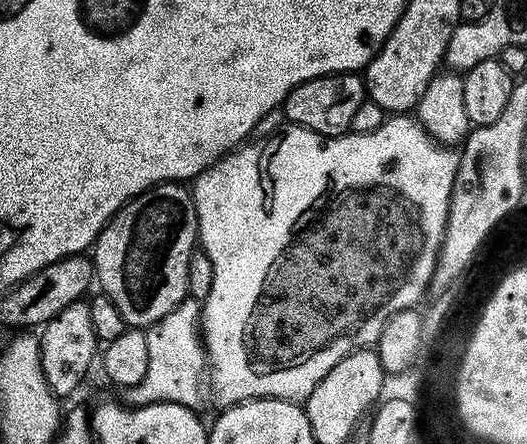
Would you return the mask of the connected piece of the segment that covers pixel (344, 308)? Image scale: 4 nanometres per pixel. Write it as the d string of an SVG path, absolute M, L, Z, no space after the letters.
M398 113L387 118L380 129L363 135L347 133L327 137L290 125L266 138L239 146L198 174L192 183L194 208L198 214L198 243L201 250L208 253L208 261L212 261L212 293L208 293L202 303L200 331L208 360L208 387L213 398L215 395L222 402L223 408L245 403L247 399L306 400L336 361L348 357L353 351L370 349L377 344L390 315L419 306L417 303L422 294L427 294L433 277L449 216L450 195L459 160L459 156L450 151L453 150L449 146L436 145L434 138L418 124L417 118Z

